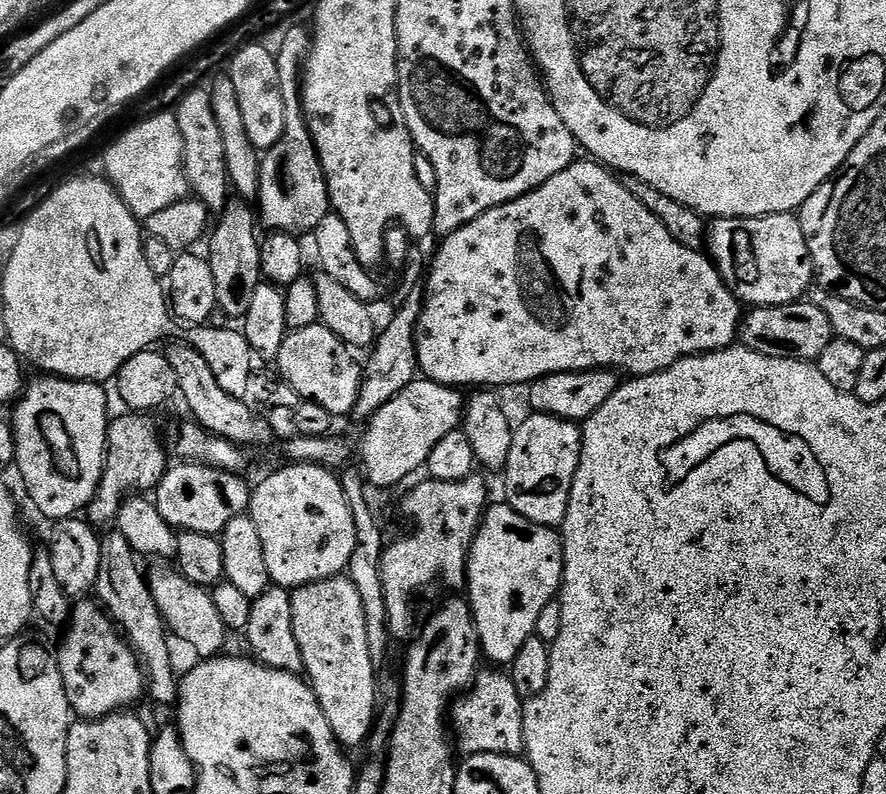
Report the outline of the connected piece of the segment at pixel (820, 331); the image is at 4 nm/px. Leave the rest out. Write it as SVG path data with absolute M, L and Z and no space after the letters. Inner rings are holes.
M797 302L795 304L783 304L782 306L766 306L765 308L753 307L743 313L738 340L741 345L758 354L766 354L766 358L790 358L791 360L819 361L822 350L833 340L830 321L826 314L818 310L811 302Z

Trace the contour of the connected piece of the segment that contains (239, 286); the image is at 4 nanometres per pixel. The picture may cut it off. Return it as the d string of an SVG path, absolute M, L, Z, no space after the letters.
M240 198L229 199L224 211L219 213L217 222L207 237L208 252L206 259L210 271L214 274L216 307L228 316L243 318L246 310L250 310L250 302L254 299L254 290L262 282L260 275L260 240L256 236L258 216L253 205Z

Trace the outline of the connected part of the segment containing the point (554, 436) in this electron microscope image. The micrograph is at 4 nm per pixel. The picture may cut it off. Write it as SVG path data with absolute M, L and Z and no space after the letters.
M541 412L528 414L528 417L521 424L515 425L508 461L502 469L504 492L508 495L505 496L508 505L514 510L518 510L518 514L522 514L522 518L530 518L530 522L538 522L547 528L563 525L570 502L570 490L574 482L574 474L580 465L580 451L583 445L584 433L577 421L554 418Z

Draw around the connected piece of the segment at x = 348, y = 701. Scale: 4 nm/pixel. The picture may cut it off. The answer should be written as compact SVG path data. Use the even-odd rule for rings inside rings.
M341 574L295 589L292 592L292 609L294 638L298 638L298 650L302 654L304 663L303 675L322 706L322 714L326 714L326 722L330 722L330 730L341 748L345 750L360 748L369 741L374 730L376 672L378 672L377 665L372 662L368 645L366 614L362 606L362 598L354 582L348 579L347 575Z

